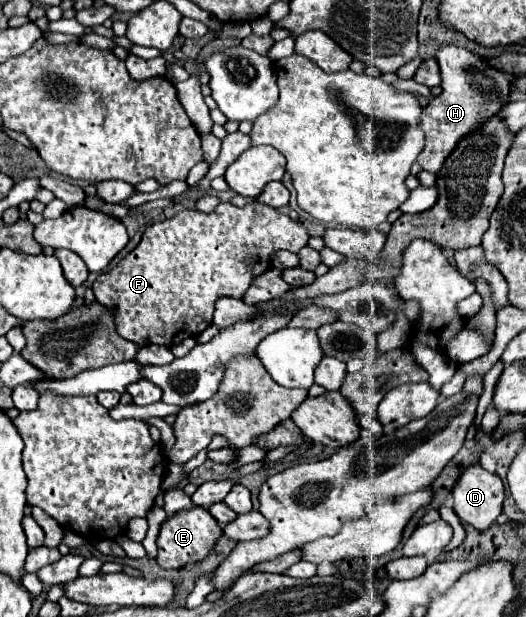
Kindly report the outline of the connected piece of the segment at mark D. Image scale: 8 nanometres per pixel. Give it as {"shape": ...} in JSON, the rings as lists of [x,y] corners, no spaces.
{"shape":[[[479,464],[469,466],[461,474],[451,494],[459,520],[477,530],[487,530],[497,520],[505,496],[501,478],[483,470]]]}

